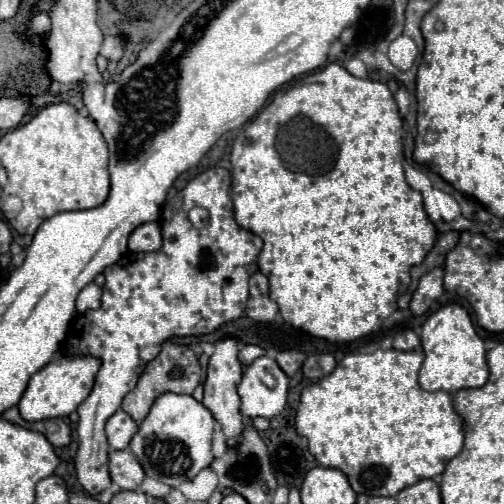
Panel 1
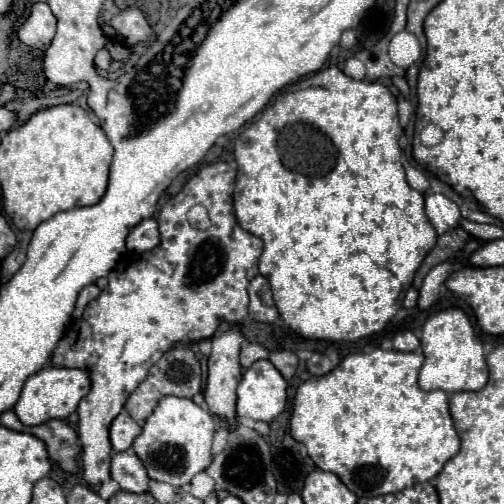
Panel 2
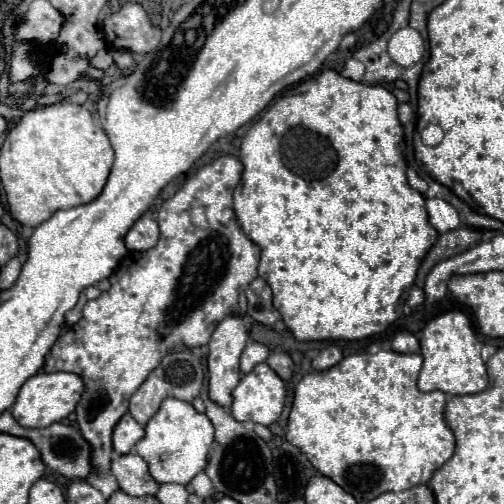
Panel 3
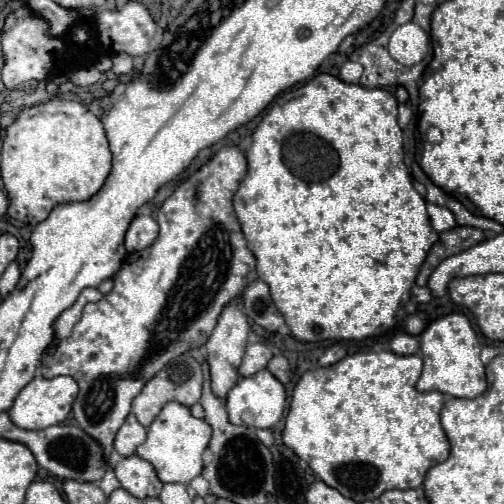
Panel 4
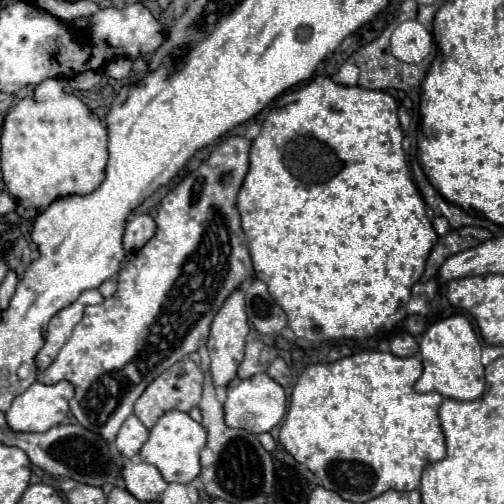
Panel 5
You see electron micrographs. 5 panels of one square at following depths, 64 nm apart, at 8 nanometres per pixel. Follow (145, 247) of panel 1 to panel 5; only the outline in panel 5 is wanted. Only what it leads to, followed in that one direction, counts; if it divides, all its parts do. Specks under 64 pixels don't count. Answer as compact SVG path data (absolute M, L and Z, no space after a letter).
M136 214L128 224L124 232L124 250L136 252L140 250L156 232L156 224L148 214Z

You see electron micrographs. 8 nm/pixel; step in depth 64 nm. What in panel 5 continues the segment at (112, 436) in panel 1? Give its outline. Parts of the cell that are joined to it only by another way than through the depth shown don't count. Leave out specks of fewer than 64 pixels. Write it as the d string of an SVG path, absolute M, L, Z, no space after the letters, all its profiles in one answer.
M132 414L120 428L118 436L116 436L116 448L122 456L132 458L138 454L138 450L142 448L142 444L148 440L148 430L146 426Z

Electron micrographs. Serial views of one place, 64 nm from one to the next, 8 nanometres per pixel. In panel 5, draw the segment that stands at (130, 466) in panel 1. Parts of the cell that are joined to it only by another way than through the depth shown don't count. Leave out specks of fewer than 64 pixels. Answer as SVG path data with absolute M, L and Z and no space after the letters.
M128 462L122 470L122 478L128 492L144 502L160 500L168 486L168 482L160 476L160 470L146 462Z

